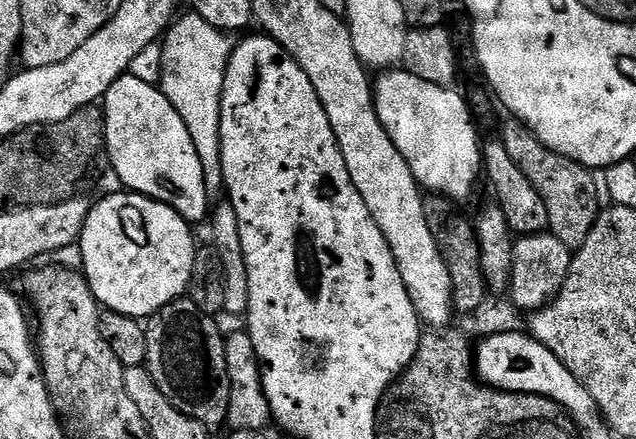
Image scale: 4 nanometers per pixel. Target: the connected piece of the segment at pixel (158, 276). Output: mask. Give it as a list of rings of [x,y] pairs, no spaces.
[[[121,192],[91,204],[80,238],[80,269],[102,309],[148,319],[189,290],[196,252],[193,228],[172,207],[139,193]]]

